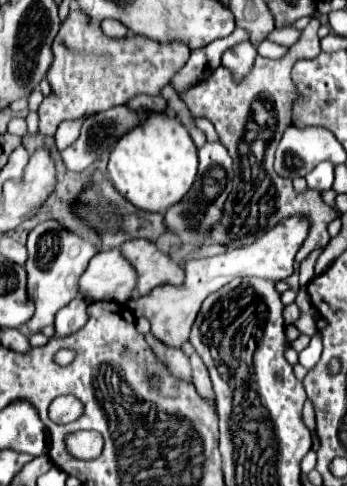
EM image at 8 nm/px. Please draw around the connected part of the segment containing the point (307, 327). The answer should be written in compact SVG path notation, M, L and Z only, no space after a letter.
M302 288L294 300L300 308L300 318L294 322L294 326L302 332L302 334L308 334L308 336L314 336L318 332L318 326L316 326L316 320L318 320L318 312L308 296L308 290Z

